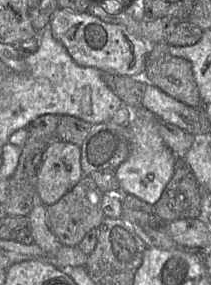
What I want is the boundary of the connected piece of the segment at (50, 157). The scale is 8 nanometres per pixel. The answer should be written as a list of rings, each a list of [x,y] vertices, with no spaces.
[[[54,138],[44,150],[36,175],[39,199],[46,206],[57,202],[83,175],[80,145]]]

